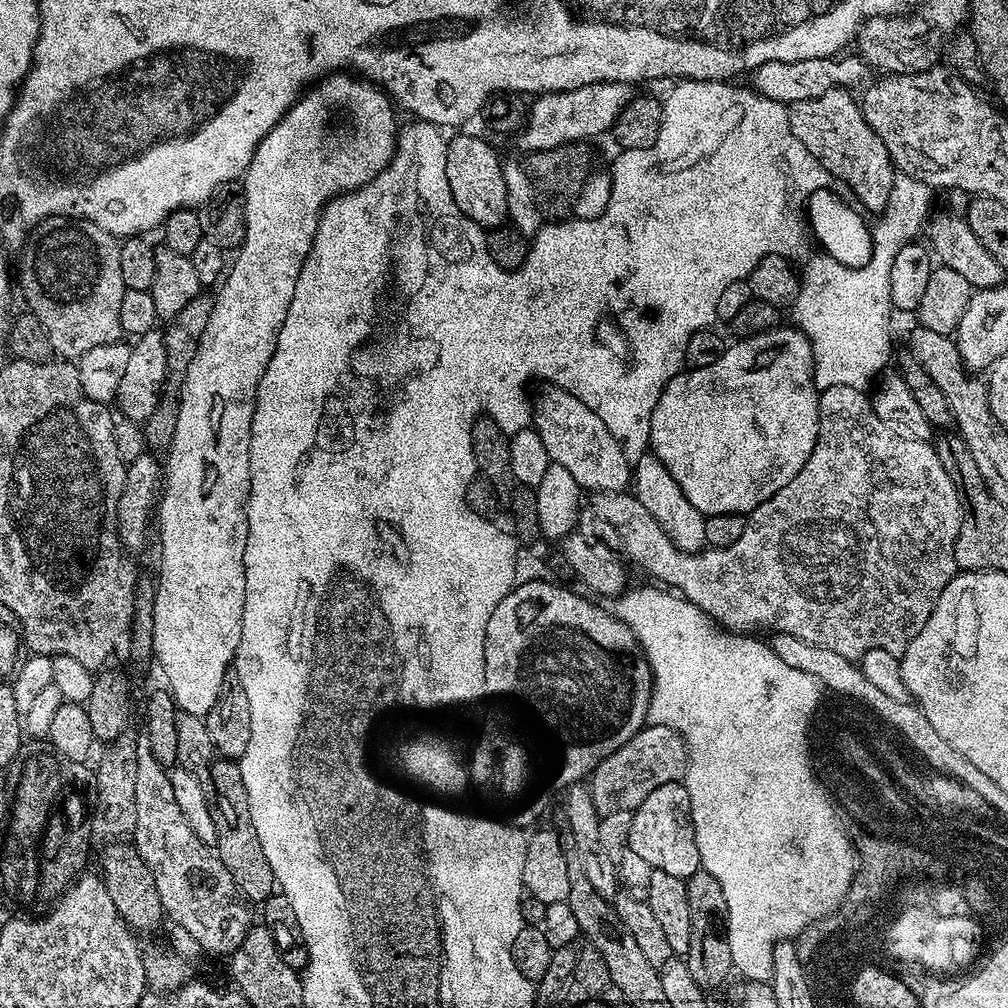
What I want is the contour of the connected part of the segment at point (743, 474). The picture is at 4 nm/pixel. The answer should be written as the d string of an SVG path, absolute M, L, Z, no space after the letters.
M777 326L768 328L764 332L753 332L751 336L745 336L732 342L736 344L729 343L718 358L718 362L710 362L710 366L682 370L662 390L658 398L658 406L654 406L648 439L651 445L651 455L657 456L664 463L666 470L670 470L674 482L682 486L682 494L686 494L686 498L690 498L690 504L703 512L705 517L714 514L734 514L735 512L750 514L759 504L766 502L774 494L778 494L778 490L782 490L782 486L786 486L786 482L790 482L790 478L794 478L794 474L798 474L798 470L806 466L806 458L810 458L810 450L814 450L814 442L818 438L820 429L820 392L814 379L812 344L799 328L784 327Z

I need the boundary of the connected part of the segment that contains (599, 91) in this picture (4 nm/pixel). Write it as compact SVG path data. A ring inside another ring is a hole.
M609 80L601 84L578 86L578 90L537 95L528 109L526 126L518 133L521 153L541 152L563 144L588 142L591 136L600 136L603 132L605 135L633 96L633 85Z

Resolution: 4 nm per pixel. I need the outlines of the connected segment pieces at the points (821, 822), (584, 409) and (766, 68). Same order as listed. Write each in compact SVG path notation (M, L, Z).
M660 586L652 587L656 588L638 588L634 592L628 590L616 596L614 600L616 605L611 605L610 611L616 619L627 624L628 629L635 634L637 642L640 643L640 651L648 659L648 664L652 668L652 697L648 707L648 720L658 726L666 726L670 730L679 732L690 753L690 776L696 780L704 780L704 808L693 807L692 825L694 838L698 842L700 867L714 877L718 886L722 886L722 898L726 898L728 907L726 935L730 942L732 967L737 973L741 972L745 976L743 978L745 981L768 982L772 980L773 948L780 941L791 940L804 928L815 923L820 913L828 911L832 905L836 904L841 892L844 891L845 884L848 884L850 857L847 840L844 839L844 832L838 827L832 808L828 807L828 800L821 795L820 788L813 783L812 776L809 776L808 766L804 764L805 720L812 712L813 705L822 702L822 694L820 694L822 685L819 680L806 674L806 670L794 670L794 666L788 666L786 662L782 662L782 658L778 658L778 654L774 654L767 643L762 644L746 634L729 634L710 622L701 608L685 600L675 591L665 590Z
M544 386L541 389L541 392L537 396L535 393L534 396L531 427L536 429L538 438L542 438L549 461L570 470L574 482L578 482L581 489L588 491L589 488L589 493L625 491L633 479L634 468L624 456L622 446L616 441L614 434L610 434L606 422L602 422L602 418L598 418L598 414L594 414L594 410L586 406L586 402L574 398L574 394L551 386Z
M848 54L810 58L798 62L766 62L751 73L750 84L760 95L777 100L785 106L797 104L800 100L818 98L822 94L826 94L826 90L835 88L852 90L855 89L855 84L863 85L869 79L867 76L870 73L870 68L859 55L844 55Z

